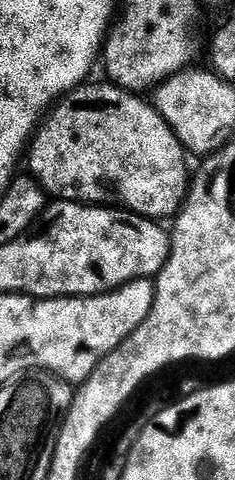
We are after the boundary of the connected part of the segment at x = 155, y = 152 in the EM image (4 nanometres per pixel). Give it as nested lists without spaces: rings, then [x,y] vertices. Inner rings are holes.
[[[83,83],[74,92],[67,93],[39,128],[34,141],[36,149],[31,148],[28,153],[34,181],[59,201],[121,207],[151,219],[173,218],[188,197],[186,184],[190,177],[186,174],[186,146],[149,100],[141,101],[136,94],[125,93],[114,85],[90,84]]]

